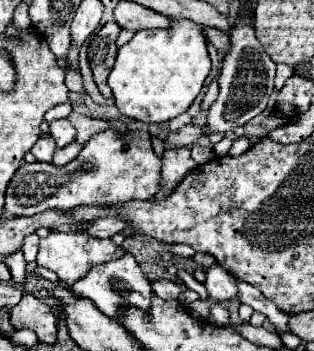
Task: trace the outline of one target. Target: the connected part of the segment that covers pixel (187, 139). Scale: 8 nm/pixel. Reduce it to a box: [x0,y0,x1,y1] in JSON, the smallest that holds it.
[165,125,205,147]

